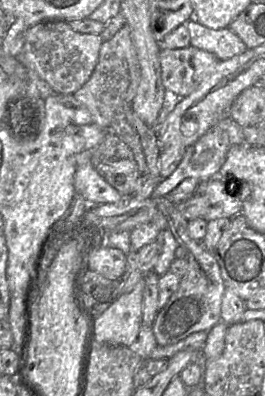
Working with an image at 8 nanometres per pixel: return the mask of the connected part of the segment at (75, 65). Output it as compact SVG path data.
M64 20L42 21L27 27L24 44L17 58L28 71L46 81L56 93L74 94L91 77L103 41L99 34L73 30Z

